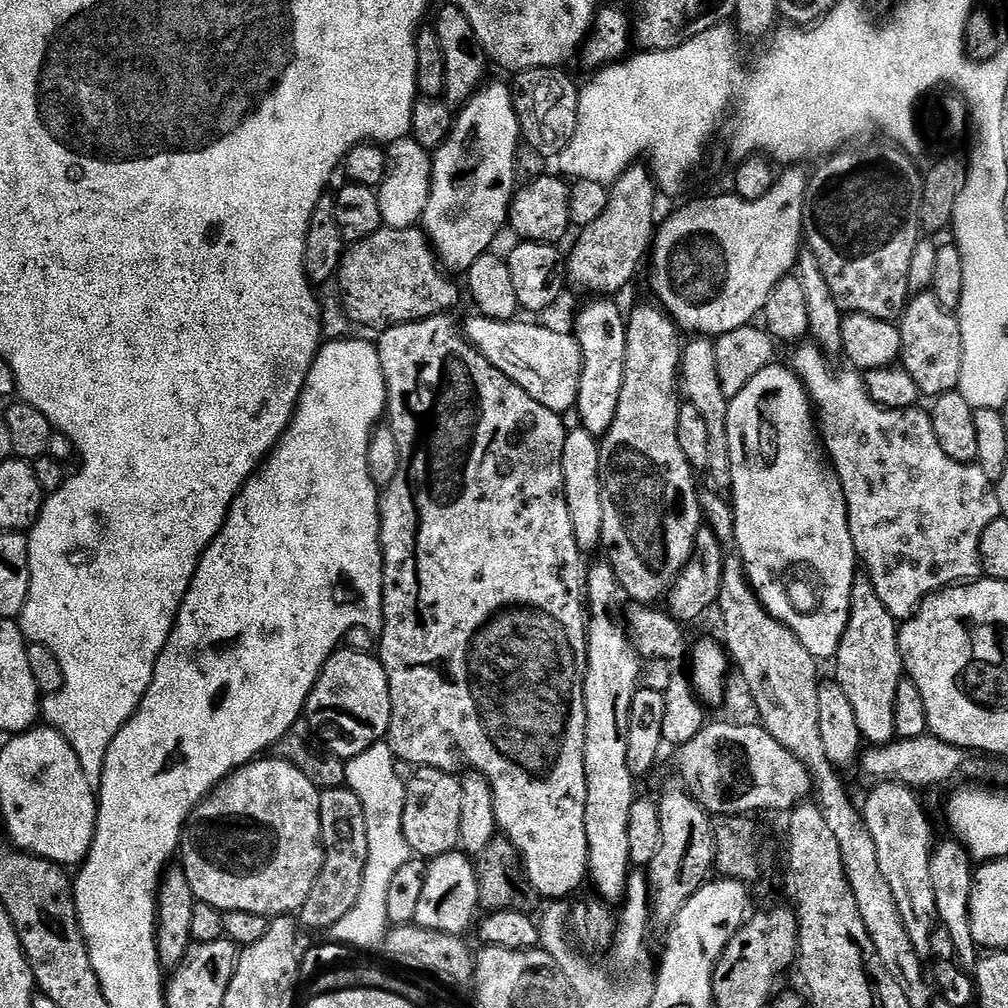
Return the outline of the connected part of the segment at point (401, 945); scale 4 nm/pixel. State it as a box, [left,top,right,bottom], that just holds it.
[380,923,476,989]

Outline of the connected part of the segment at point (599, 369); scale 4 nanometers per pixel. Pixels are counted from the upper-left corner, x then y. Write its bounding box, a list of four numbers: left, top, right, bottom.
[574,298,628,438]

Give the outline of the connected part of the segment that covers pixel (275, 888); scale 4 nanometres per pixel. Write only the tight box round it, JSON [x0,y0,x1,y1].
[178,758,324,918]

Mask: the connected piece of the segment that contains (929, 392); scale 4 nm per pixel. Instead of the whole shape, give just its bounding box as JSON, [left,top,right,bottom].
[898,290,962,398]

